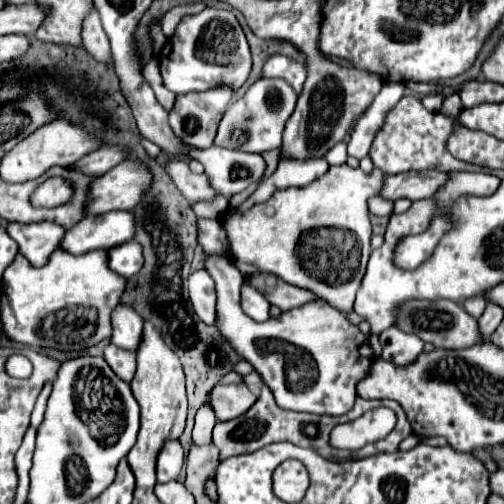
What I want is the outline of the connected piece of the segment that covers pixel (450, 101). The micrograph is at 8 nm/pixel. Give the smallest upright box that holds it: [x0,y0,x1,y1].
[441,94,463,118]

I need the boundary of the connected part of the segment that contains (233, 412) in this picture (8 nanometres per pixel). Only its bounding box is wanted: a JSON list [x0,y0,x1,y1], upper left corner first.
[211,384,257,420]

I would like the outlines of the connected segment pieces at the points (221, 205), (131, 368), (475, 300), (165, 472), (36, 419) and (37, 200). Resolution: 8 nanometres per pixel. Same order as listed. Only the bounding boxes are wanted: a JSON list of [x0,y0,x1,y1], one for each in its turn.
[[193,196,229,220],[105,342,135,382],[463,296,487,318],[157,440,185,482],[31,382,51,428],[31,178,73,206]]

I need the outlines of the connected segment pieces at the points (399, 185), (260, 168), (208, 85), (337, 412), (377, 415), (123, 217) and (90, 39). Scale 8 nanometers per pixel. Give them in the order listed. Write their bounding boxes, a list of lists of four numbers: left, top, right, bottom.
[[379,170,447,202],[189,146,265,198],[159,8,251,96],[205,256,375,416],[331,408,395,450],[59,212,135,254],[83,8,113,64]]

